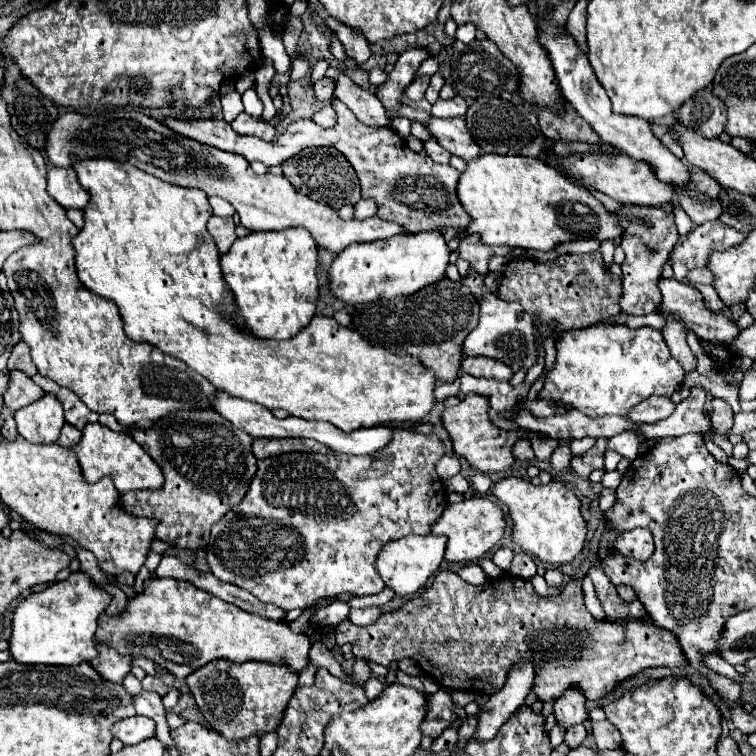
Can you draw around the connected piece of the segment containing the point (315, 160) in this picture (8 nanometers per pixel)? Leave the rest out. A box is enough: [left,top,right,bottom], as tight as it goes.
[281,148,361,208]

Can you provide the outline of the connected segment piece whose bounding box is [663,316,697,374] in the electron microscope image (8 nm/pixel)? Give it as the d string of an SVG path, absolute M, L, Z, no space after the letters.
M665 316L665 328L663 328L665 342L667 342L673 358L683 366L685 374L689 374L697 368L697 358L691 352L687 340L685 340L685 334L687 334L687 328L679 316Z

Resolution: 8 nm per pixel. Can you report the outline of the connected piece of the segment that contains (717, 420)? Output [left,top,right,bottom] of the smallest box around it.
[711,398,733,436]

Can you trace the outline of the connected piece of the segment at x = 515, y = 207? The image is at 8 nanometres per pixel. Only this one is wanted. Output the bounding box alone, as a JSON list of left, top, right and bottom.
[457,154,623,252]

